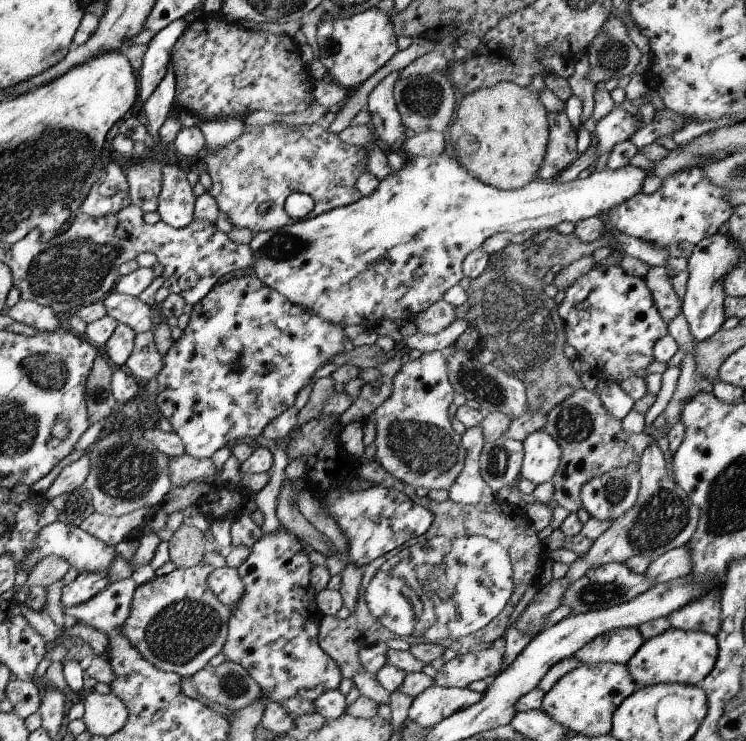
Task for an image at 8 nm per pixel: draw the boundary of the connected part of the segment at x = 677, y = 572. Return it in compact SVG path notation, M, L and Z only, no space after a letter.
M681 545L652 560L644 576L654 585L687 576L691 569L690 550L687 545Z

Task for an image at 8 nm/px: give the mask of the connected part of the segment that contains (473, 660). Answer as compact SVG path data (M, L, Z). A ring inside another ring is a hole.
M493 647L457 655L443 663L433 682L440 687L465 688L473 681L487 680L502 668L502 654Z

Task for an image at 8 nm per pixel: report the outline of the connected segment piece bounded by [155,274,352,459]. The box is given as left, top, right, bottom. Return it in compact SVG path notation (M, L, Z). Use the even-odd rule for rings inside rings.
M243 274L239 277L231 277L230 280L225 282L215 283L211 290L203 298L199 299L199 302L192 305L188 316L189 320L181 331L181 335L172 342L169 349L161 357L162 369L155 376L158 384L155 403L157 414L165 417L170 424L171 430L179 435L184 446L184 454L191 455L196 459L210 458L212 453L221 447L225 447L225 444L231 442L231 440L252 439L259 436L259 434L261 435L262 430L270 420L273 420L273 418L289 407L294 406L296 394L304 386L309 385L309 381L317 368L329 363L330 359L343 352L343 350L352 348L350 341L343 333L341 325L323 320L316 314L311 314L311 311L304 309L302 306L291 304L287 298L279 294L279 291L265 286L254 274Z

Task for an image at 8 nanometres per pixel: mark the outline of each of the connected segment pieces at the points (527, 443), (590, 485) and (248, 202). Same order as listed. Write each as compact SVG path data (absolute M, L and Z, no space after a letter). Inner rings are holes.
M543 429L528 434L521 442L522 461L520 476L534 482L550 482L556 471L560 448L550 434Z
M638 463L608 470L580 486L580 506L597 520L613 520L633 506L639 481Z
M279 122L260 126L244 124L236 140L205 154L201 160L205 163L205 170L211 180L211 188L207 193L215 200L219 212L227 217L233 227L246 228L255 234L295 222L285 214L284 209L284 200L292 192L305 193L313 199L313 208L305 216L308 219L355 202L360 197L355 181L360 174L366 172L368 156L363 147L341 142L338 135L322 128L319 122L310 125ZM263 202L267 202L269 207L265 213L259 214L257 206Z

